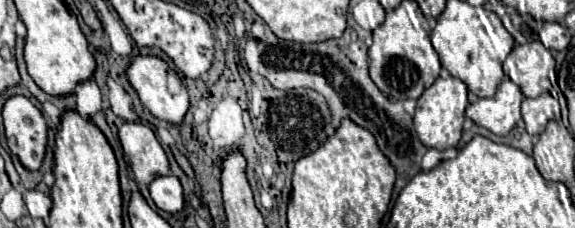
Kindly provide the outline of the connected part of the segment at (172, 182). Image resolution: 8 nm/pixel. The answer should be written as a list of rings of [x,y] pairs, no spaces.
[[[166,174],[162,178],[156,178],[150,184],[150,196],[152,196],[154,204],[164,212],[180,212],[184,206],[182,186],[174,174]]]

